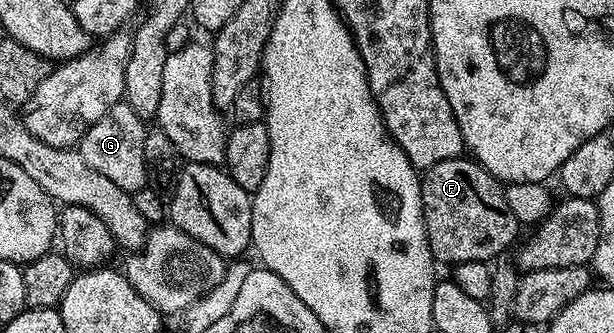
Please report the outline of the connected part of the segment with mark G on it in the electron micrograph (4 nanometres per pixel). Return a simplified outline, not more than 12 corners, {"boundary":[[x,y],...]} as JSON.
{"boundary":[[120,101],[77,144],[113,185],[148,186],[148,128]]}

